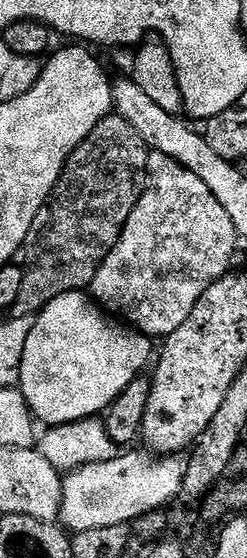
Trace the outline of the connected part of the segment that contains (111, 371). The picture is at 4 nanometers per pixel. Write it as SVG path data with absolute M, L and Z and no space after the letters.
M81 291L79 293L67 293L66 295L58 295L58 299L50 302L46 308L33 320L32 330L30 336L26 338L26 351L22 351L22 363L20 364L20 383L19 390L24 393L25 401L29 405L32 416L37 422L45 426L51 427L54 425L73 425L76 421L86 421L95 418L97 415L103 414L109 405L114 403L114 399L118 399L118 395L122 395L124 388L134 380L134 378L141 376L145 372L144 369L154 357L154 349L152 353L152 345L154 345L153 338L148 337L145 333L139 332L131 327L121 327L115 320L109 319L106 316L105 310L97 305L95 300L87 292Z

